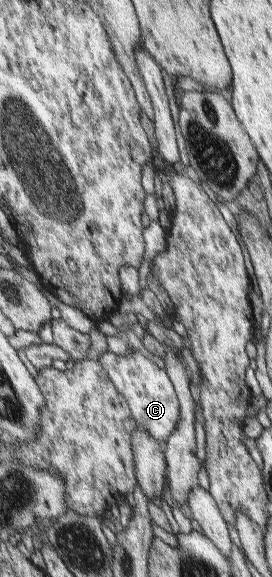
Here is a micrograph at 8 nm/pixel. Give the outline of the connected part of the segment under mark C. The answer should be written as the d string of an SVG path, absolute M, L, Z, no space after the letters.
M134 349L125 356L117 356L110 351L103 352L98 363L110 378L115 390L125 398L127 408L137 426L143 428L153 440L165 443L181 418L178 398L175 398L176 392L173 392L174 385L171 384L170 378L165 376L165 372Z

